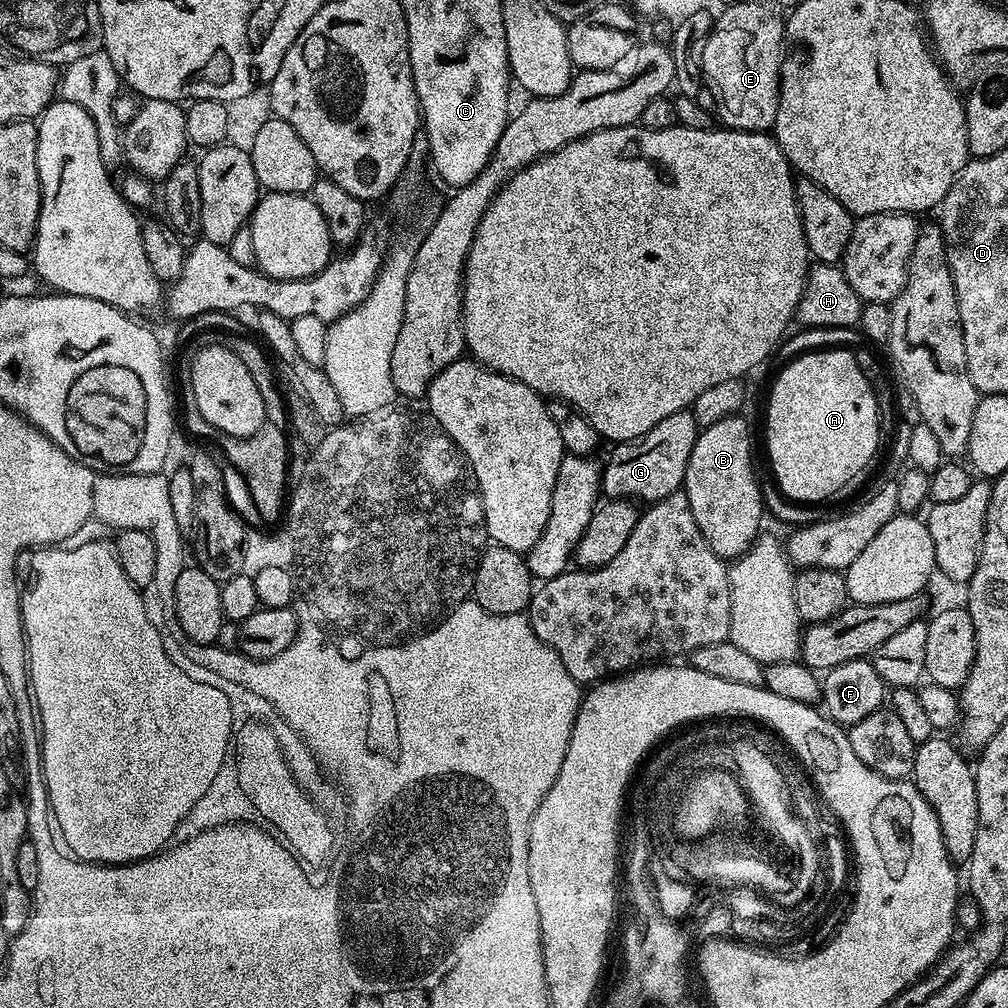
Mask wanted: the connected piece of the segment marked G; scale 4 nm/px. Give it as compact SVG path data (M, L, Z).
M691 411L675 412L670 418L662 418L658 426L654 426L645 436L639 436L636 440L625 440L617 443L616 448L602 464L602 492L605 497L613 500L630 500L641 502L655 502L666 498L670 494L681 491L686 466L690 462L690 450L694 450L694 442L698 435L698 425Z

